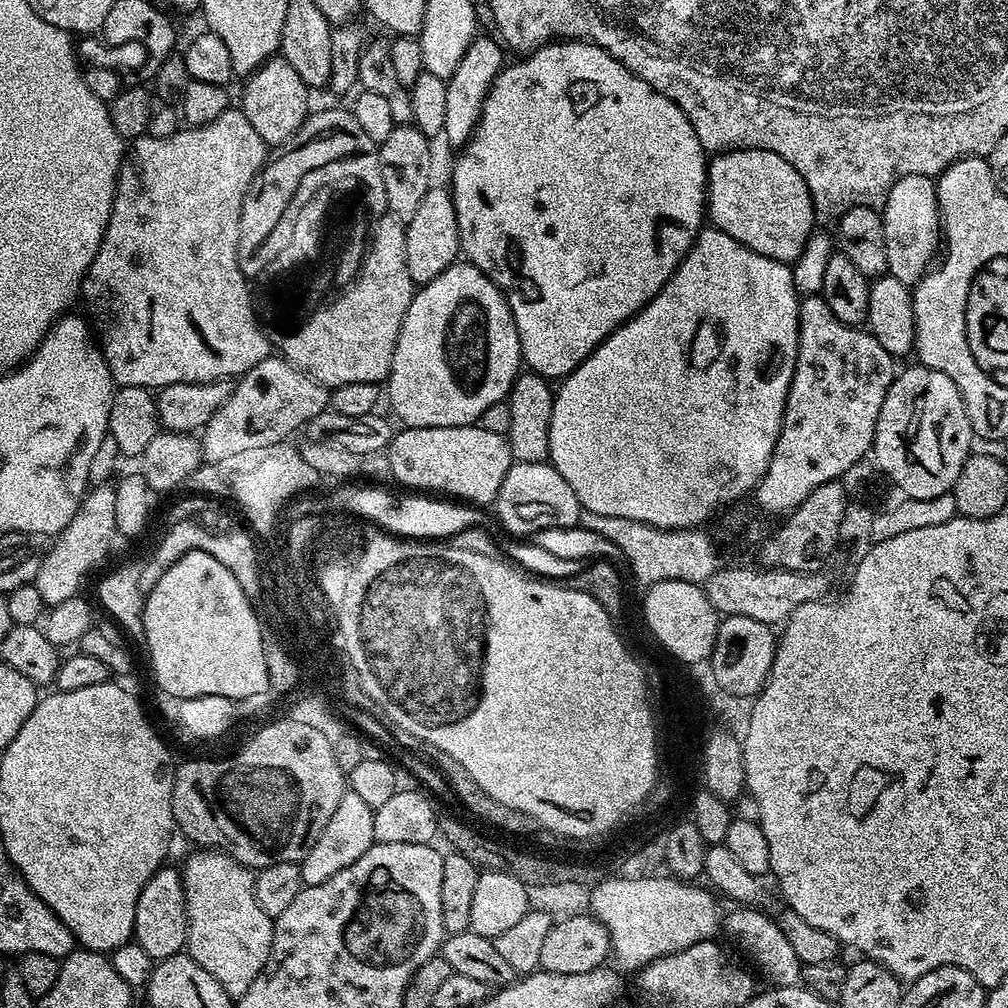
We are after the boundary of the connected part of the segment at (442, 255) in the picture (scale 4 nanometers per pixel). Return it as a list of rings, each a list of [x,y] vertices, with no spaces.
[[[429,187],[426,198],[422,198],[418,210],[414,210],[414,218],[407,220],[403,231],[406,234],[406,266],[410,269],[413,285],[426,285],[442,275],[451,264],[457,263],[462,252],[460,223],[456,201],[447,187]]]

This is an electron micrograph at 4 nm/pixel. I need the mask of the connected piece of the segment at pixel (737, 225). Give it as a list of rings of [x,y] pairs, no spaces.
[[[738,148],[731,152],[721,152],[711,157],[708,165],[708,199],[706,212],[717,229],[730,238],[742,242],[750,250],[766,258],[774,258],[789,266],[796,263],[808,239],[817,231],[816,204],[812,191],[806,186],[802,174],[778,154],[757,148]]]

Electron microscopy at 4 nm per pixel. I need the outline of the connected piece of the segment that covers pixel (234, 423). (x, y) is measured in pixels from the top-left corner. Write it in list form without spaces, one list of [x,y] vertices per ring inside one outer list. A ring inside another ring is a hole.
[[[283,358],[258,362],[249,372],[235,381],[232,396],[202,429],[202,456],[205,461],[230,458],[257,446],[283,444],[291,432],[303,429],[330,404],[330,392]]]

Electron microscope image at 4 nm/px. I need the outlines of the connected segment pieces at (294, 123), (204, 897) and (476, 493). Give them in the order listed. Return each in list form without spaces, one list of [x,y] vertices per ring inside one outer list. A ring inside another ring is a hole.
[[[275,56],[247,77],[245,84],[240,108],[264,144],[272,148],[291,141],[308,117],[312,106],[310,89],[304,80],[283,57]]]
[[[219,850],[196,852],[182,868],[184,901],[188,915],[187,955],[222,982],[222,990],[234,998],[246,994],[266,966],[272,949],[273,917],[258,906],[253,869]]]
[[[467,424],[433,428],[404,426],[388,441],[386,449],[387,471],[408,487],[405,489],[443,494],[472,506],[491,505],[495,501],[502,478],[512,463],[512,451],[503,435]]]

